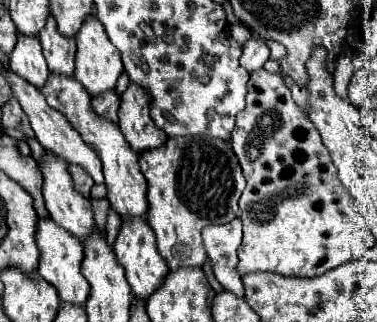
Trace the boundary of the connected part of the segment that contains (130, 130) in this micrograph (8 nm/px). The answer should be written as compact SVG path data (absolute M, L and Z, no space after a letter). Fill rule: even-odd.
M131 84L121 98L119 130L137 154L161 148L161 144L167 142L165 132L155 128L149 116L149 94L137 84Z

